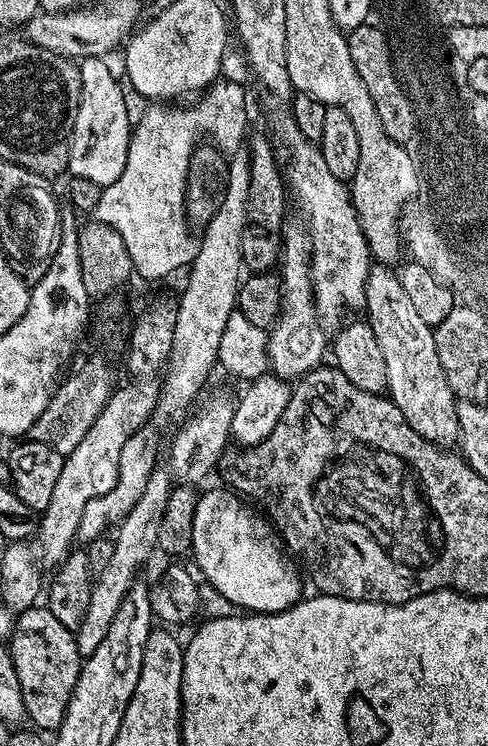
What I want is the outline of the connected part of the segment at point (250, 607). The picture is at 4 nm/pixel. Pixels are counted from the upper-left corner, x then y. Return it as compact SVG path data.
M224 488L201 491L196 501L191 555L196 556L199 575L204 575L203 579L212 584L218 594L230 598L237 609L263 614L294 607L302 599L297 565L286 555L273 525L235 491Z

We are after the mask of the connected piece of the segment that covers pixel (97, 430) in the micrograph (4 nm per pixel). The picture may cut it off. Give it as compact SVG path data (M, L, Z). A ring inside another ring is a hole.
M132 382L129 388L117 387L106 402L102 414L98 414L94 426L90 426L86 438L82 438L82 442L78 442L78 446L74 446L74 450L70 450L70 454L64 457L62 474L58 474L58 483L54 486L54 495L50 498L50 506L46 506L46 510L40 516L38 529L40 548L38 544L38 552L45 565L61 565L69 553L73 551L72 542L77 541L78 522L82 522L82 513L85 512L86 505L93 498L102 498L102 494L110 494L110 490L114 490L114 486L118 482L118 457L122 454L122 446L126 446L126 442L130 442L130 438L134 438L134 434L145 427L144 423L148 424L153 419L153 412L160 395L161 385L156 382Z

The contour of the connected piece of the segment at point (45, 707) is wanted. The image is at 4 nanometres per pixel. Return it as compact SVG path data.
M46 606L28 608L15 617L15 629L10 637L10 651L14 670L18 674L18 686L22 686L22 702L28 711L28 720L36 723L37 725L33 725L40 730L59 728L66 714L66 706L74 694L82 663L73 629L62 626L62 622L58 622L58 618L54 618L54 614L50 614Z

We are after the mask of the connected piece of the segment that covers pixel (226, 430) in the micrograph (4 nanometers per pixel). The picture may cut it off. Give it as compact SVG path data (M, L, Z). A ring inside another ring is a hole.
M220 392L210 397L196 412L195 412L178 428L180 429L175 436L170 448L170 464L168 471L171 479L181 487L199 487L208 476L208 474L217 466L221 460L227 444L230 444L231 430L233 422L233 410L235 401L233 397L228 397Z

